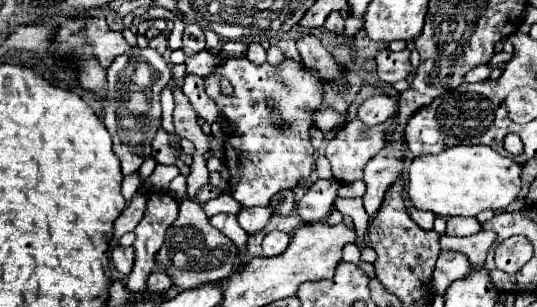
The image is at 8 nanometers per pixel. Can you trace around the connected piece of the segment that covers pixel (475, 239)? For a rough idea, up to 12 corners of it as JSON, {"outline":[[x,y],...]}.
{"outline":[[494,232],[474,236],[442,236],[442,250],[460,250],[472,266],[482,266],[494,244]]}

